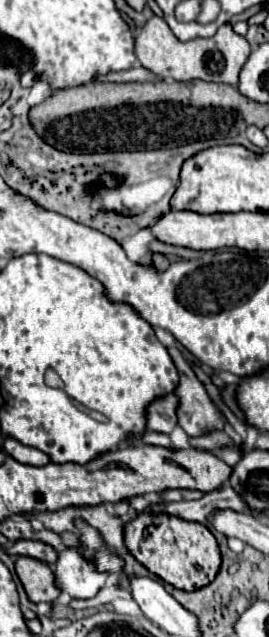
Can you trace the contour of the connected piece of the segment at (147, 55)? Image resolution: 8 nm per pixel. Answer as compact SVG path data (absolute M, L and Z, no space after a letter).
M153 17L147 21L147 25L141 29L141 33L135 39L135 53L141 65L161 79L173 79L173 81L217 81L227 85L239 85L239 73L245 65L251 47L245 37L237 35L229 23L217 29L217 33L209 39L193 39L181 43L169 29L169 25L161 17Z

